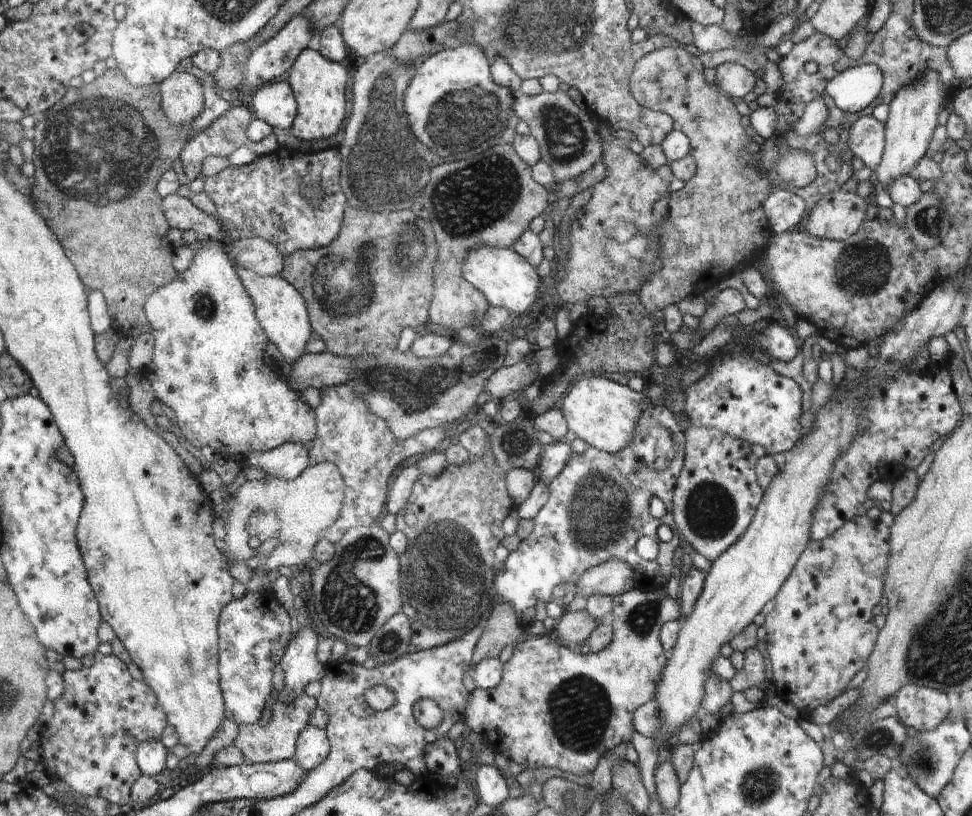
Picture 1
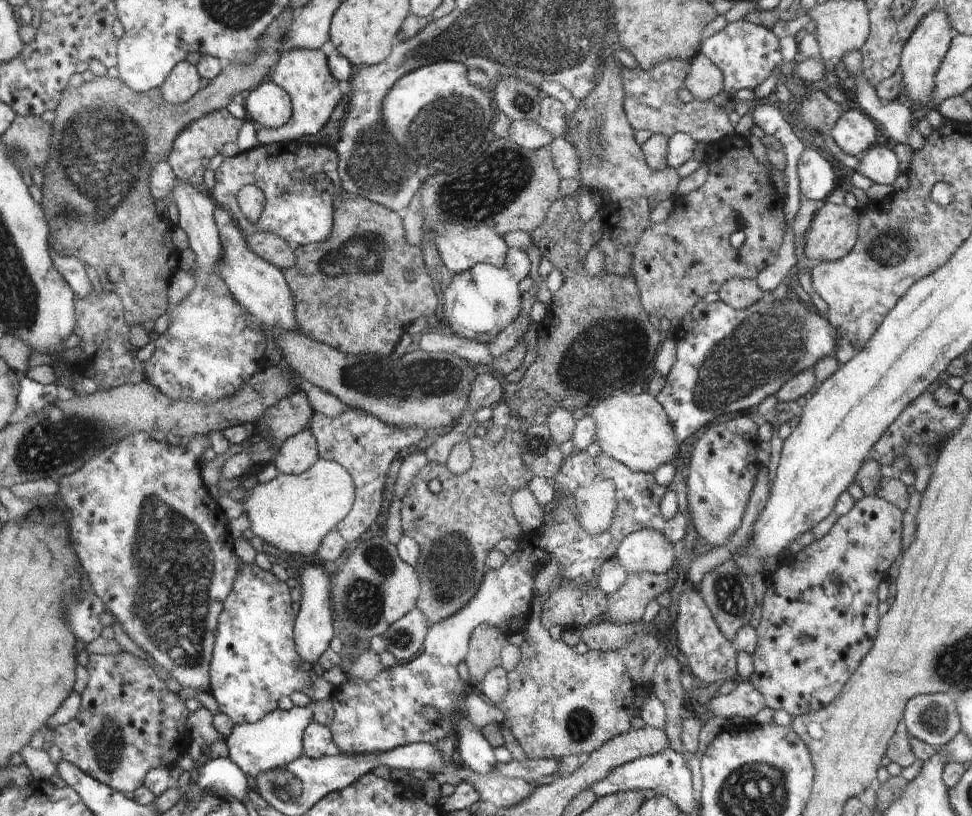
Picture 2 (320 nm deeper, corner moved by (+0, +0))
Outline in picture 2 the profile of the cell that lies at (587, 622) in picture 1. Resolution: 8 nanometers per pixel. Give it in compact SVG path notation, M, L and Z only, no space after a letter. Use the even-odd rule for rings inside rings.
M642 571L628 574L626 582L609 595L609 621L620 624L642 621L646 605L666 588L666 573Z

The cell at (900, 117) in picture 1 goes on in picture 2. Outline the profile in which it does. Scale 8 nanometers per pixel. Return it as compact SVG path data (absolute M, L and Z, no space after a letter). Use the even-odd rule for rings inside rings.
M936 9L929 13L930 16L926 16L922 24L918 23L918 32L913 32L914 40L906 44L906 56L902 56L902 85L907 90L910 99L916 104L928 102L929 96L932 95L933 88L936 86L936 76L941 68L940 62L944 62L946 52L949 52L948 48L951 47L950 30L954 29L944 9Z

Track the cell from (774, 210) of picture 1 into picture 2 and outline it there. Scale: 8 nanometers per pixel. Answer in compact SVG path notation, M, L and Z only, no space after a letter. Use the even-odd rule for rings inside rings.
M807 147L798 163L801 193L813 201L824 202L833 192L837 182L837 170L817 150Z

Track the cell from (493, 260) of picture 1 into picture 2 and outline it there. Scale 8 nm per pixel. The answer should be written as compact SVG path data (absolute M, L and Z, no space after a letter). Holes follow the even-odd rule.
M436 223L432 229L434 231L434 246L440 253L445 267L454 275L460 271L469 271L478 263L488 263L497 267L505 266L509 247L505 239L488 225L472 227L462 223Z

